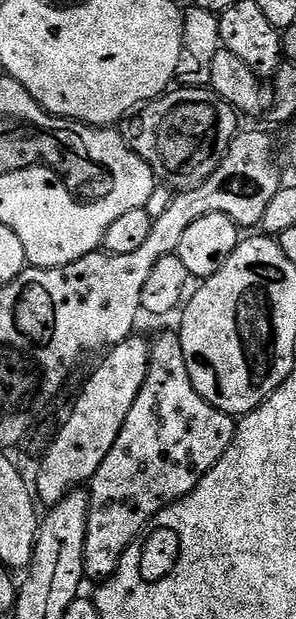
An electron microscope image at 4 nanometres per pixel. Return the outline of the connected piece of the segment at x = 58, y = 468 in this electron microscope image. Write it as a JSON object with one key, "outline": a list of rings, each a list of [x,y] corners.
{"outline":[[[139,334],[131,335],[102,353],[103,361],[92,370],[91,377],[76,394],[71,413],[64,418],[55,441],[39,460],[33,492],[40,501],[44,500],[44,505],[61,502],[65,494],[74,488],[83,488],[93,474],[97,474],[97,466],[101,466],[101,462],[105,462],[105,454],[113,450],[113,442],[117,442],[117,434],[121,426],[125,426],[129,410],[133,410],[133,402],[147,377],[150,353],[148,341],[143,341]]]}

